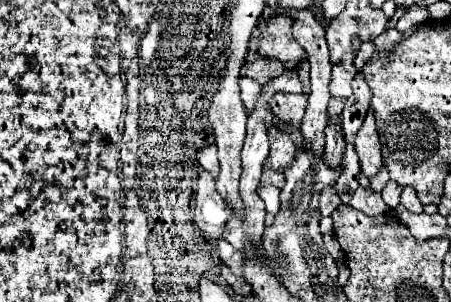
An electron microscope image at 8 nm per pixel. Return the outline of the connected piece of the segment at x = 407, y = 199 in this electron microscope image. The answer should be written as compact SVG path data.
M405 187L401 193L401 205L405 205L413 213L423 213L423 203L419 201L417 193L413 187Z

